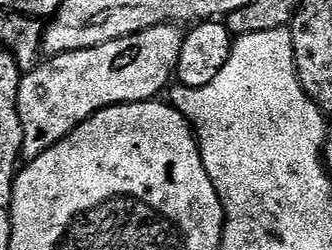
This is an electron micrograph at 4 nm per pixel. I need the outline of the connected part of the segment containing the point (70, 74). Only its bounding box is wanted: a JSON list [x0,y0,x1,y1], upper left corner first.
[17,25,184,160]

